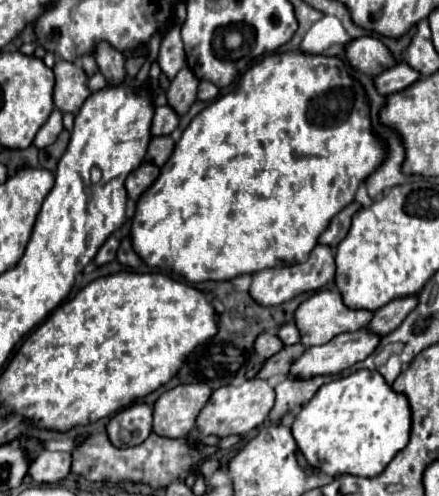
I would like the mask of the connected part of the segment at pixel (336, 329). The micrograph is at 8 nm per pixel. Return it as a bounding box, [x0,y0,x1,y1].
[294,290,372,346]

